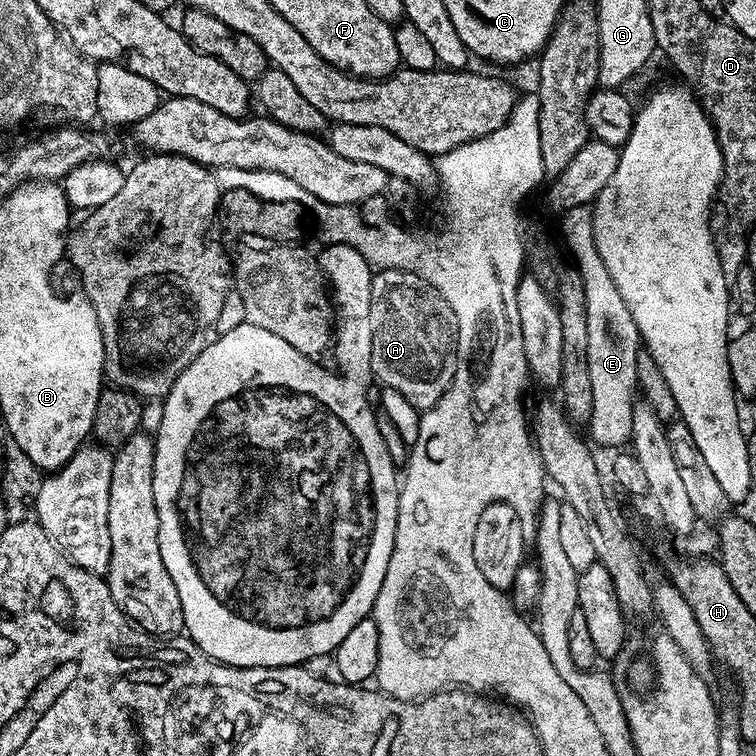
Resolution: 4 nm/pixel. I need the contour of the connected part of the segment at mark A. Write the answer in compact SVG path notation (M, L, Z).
M384 271L383 290L373 305L373 365L383 387L397 390L419 412L432 411L458 374L462 318L451 297L423 273Z

